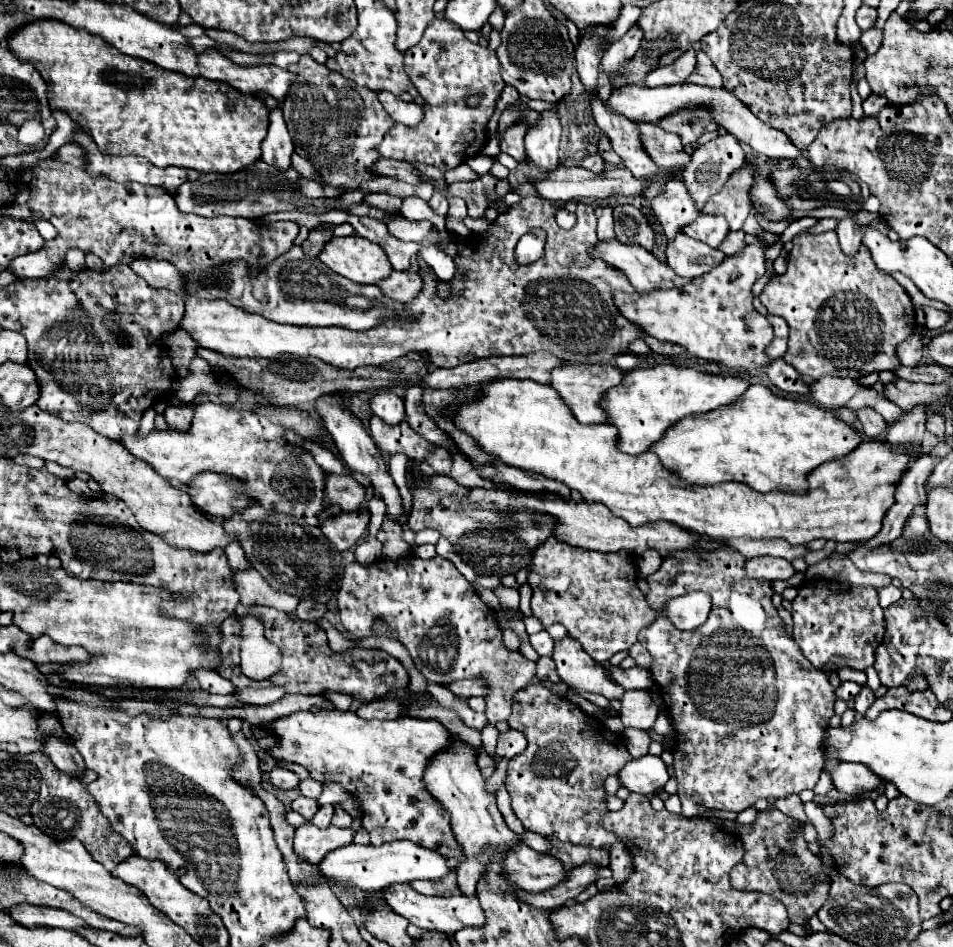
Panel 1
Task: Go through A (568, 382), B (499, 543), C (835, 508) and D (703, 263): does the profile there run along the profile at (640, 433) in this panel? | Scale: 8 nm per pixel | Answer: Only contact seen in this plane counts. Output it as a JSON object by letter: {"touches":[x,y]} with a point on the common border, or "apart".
{"A":{"touches":[603,393]},"B":"apart","C":{"touches":[617,444]},"D":"apart"}

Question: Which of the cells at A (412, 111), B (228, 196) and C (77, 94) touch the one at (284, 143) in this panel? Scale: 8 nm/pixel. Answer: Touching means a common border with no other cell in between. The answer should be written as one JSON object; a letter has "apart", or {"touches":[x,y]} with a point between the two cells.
{"A":"apart","B":{"touches":[275,166]},"C":{"touches":[265,135]}}

